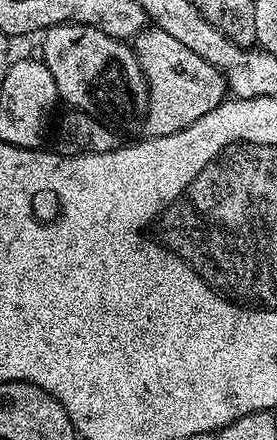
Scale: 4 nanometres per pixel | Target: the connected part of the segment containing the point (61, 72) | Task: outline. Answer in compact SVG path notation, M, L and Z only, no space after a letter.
M58 24L54 28L46 29L41 40L40 59L48 66L52 78L56 78L56 90L65 103L67 100L74 108L83 108L86 112L103 112L106 116L113 112L146 112L150 91L134 49L126 40L110 37L100 27L86 24Z

